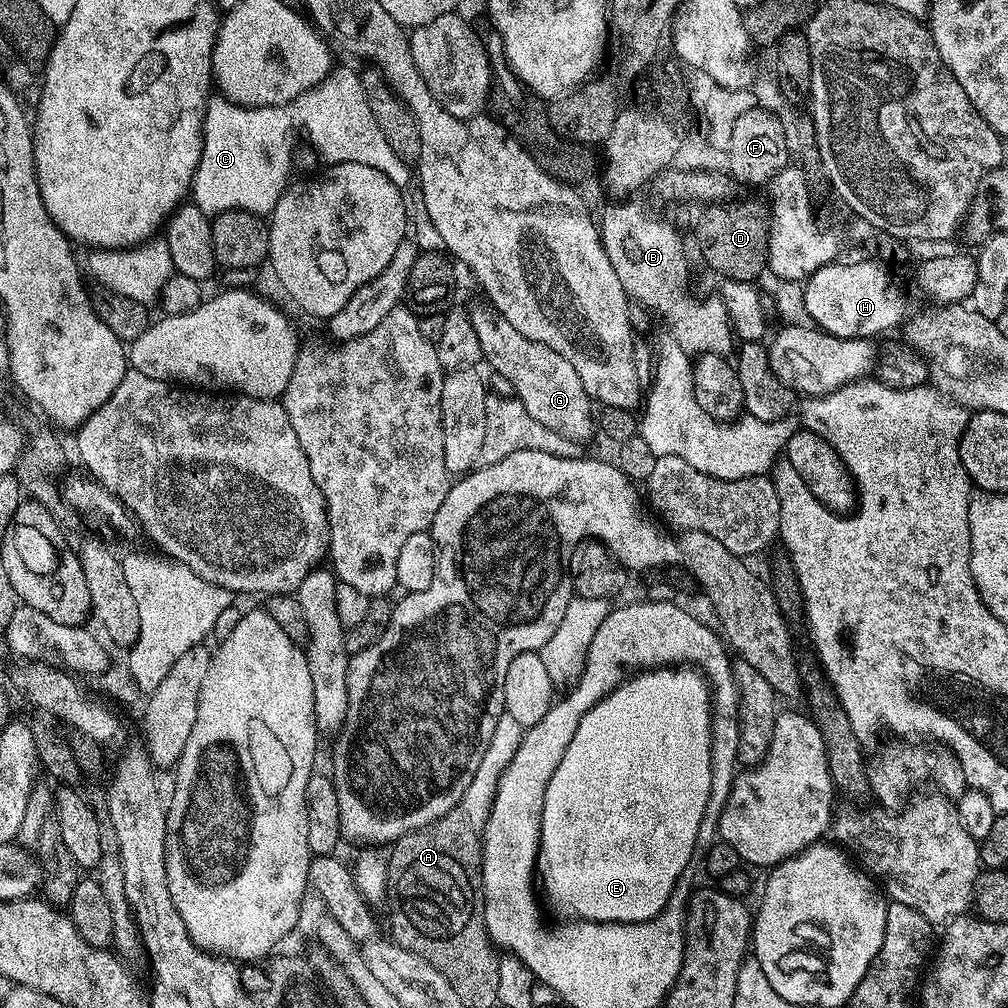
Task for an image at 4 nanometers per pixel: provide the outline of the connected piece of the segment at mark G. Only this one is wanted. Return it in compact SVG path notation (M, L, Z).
M483 307L474 309L472 316L470 312L472 332L476 335L483 363L488 363L495 375L510 382L515 399L526 406L530 418L571 440L585 442L590 439L592 431L595 433L598 428L594 419L594 401L586 394L578 374L574 374L574 366L570 366L562 354L554 354L550 346L542 346L542 342L518 334L510 322L501 320L499 312Z

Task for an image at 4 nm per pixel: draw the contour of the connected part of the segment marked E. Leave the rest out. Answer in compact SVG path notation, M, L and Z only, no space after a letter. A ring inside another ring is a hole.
M659 666L649 668L643 671L637 671L635 674L629 675L620 684L616 685L616 689L604 696L601 700L584 712L584 716L578 722L578 728L574 730L572 741L566 746L566 750L562 754L562 758L556 764L553 777L550 778L552 788L552 888L550 895L558 897L558 903L561 907L569 908L573 913L573 917L581 920L593 920L596 924L637 924L638 922L646 922L650 918L654 918L667 904L671 892L678 882L679 875L685 870L687 863L691 860L691 855L695 850L695 838L698 834L699 826L702 824L703 814L706 812L706 804L710 797L710 774L711 774L711 738L712 738L712 693L709 689L708 681L705 675L696 666Z

